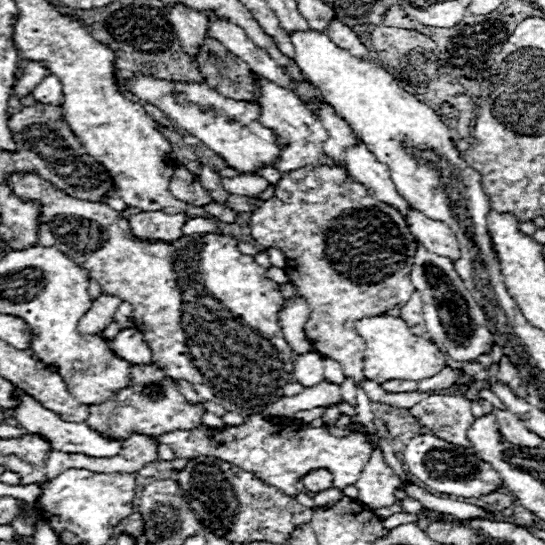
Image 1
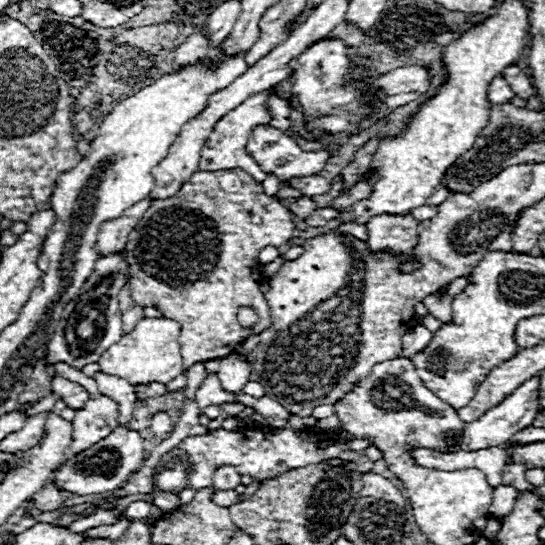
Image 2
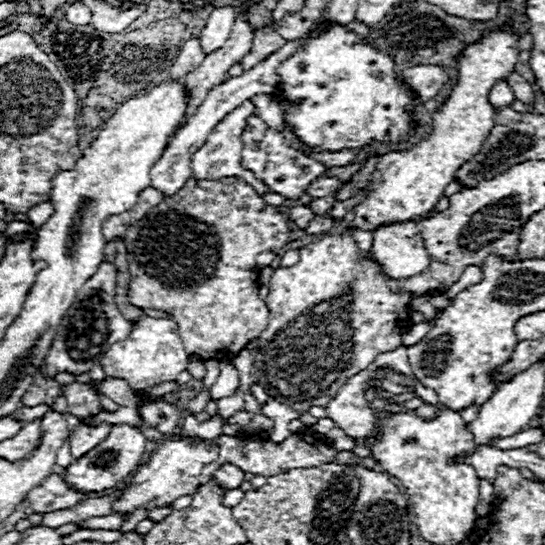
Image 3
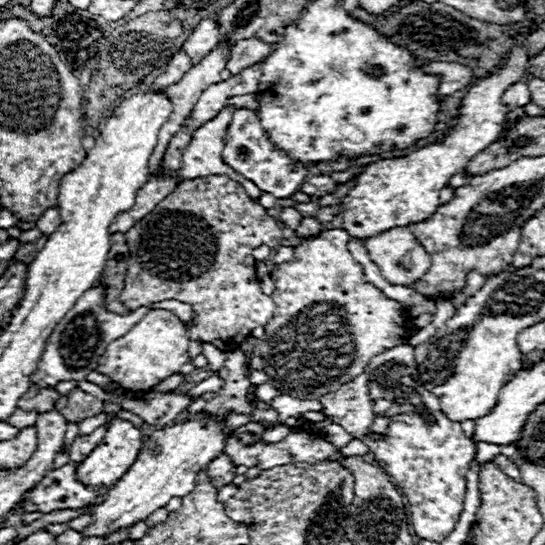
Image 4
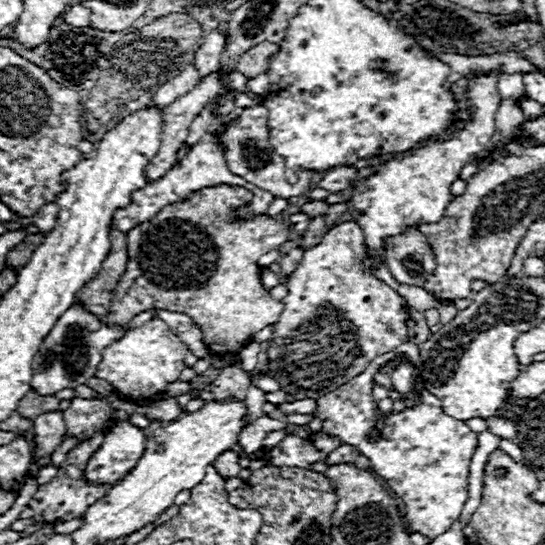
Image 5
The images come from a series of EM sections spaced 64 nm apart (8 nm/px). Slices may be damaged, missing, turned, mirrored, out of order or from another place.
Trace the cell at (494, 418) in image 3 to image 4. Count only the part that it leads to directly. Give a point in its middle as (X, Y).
(504, 425)

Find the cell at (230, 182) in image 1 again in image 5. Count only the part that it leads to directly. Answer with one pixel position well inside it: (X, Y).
(336, 180)

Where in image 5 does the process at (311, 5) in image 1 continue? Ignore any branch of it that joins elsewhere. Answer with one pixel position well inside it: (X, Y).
(208, 58)

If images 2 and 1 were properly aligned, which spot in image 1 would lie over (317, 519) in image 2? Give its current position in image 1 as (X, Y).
(227, 519)

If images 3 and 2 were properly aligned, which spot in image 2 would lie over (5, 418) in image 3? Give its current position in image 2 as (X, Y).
(4, 419)

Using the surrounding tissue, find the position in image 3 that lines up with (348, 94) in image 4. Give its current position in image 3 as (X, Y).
(354, 96)

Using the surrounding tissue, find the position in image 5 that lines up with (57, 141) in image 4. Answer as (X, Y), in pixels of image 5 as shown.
(50, 146)

